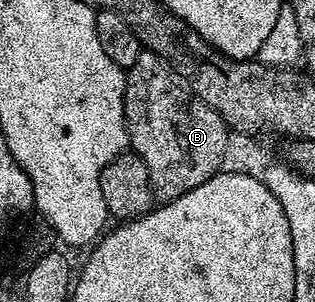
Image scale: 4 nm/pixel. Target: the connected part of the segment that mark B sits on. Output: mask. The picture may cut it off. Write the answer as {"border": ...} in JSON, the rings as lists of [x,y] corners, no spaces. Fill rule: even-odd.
{"border":[[[145,50],[136,58],[136,62],[132,63],[130,68],[125,69],[126,85],[124,86],[124,118],[126,119],[126,134],[128,137],[129,147],[144,162],[144,166],[148,170],[148,178],[150,179],[149,189],[153,199],[158,202],[173,202],[181,198],[184,194],[191,192],[196,186],[200,186],[204,182],[208,182],[208,178],[212,178],[221,169],[222,155],[224,154],[226,142],[228,139],[228,125],[223,120],[221,114],[217,112],[213,106],[205,104],[204,101],[195,98],[191,92],[187,92],[185,87],[172,75],[169,68],[163,64],[160,57]]]}

